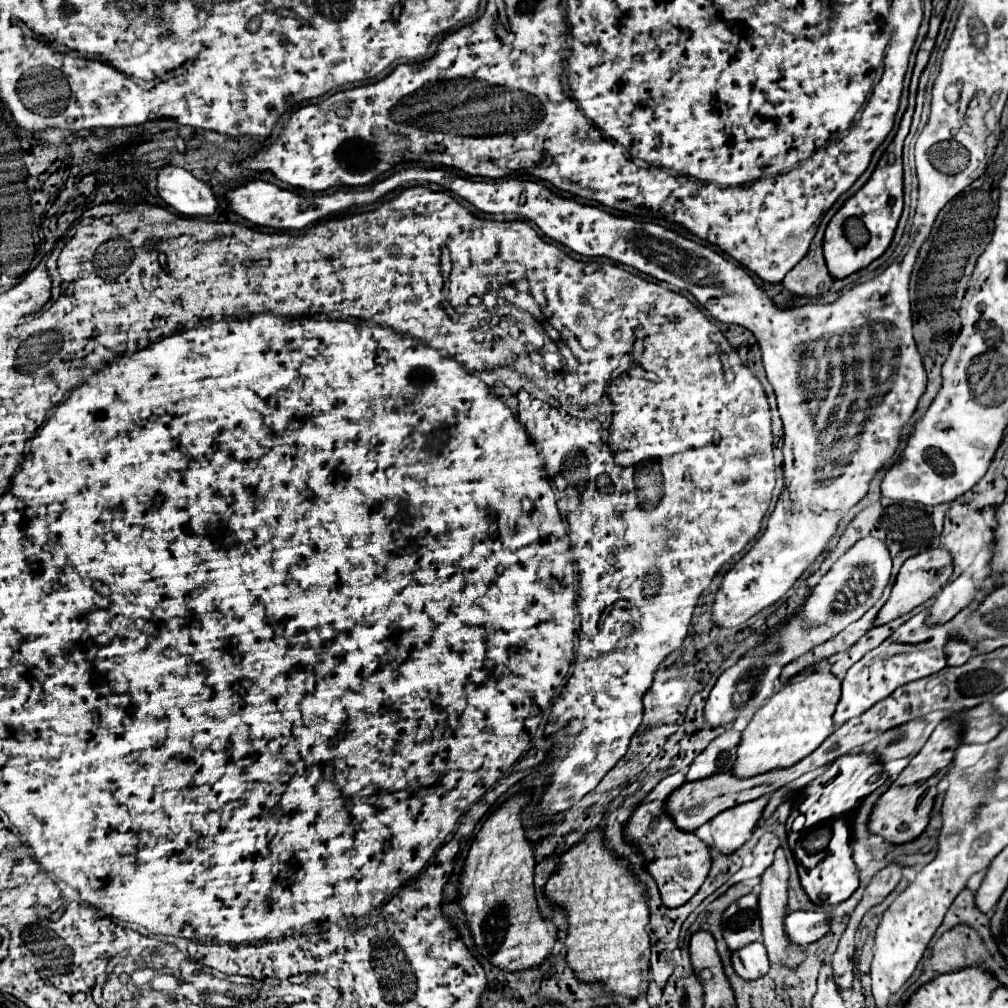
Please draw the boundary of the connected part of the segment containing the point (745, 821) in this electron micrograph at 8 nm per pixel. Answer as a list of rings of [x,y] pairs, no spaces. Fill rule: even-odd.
[[[768,797],[740,803],[710,819],[708,823],[714,837],[714,847],[726,855],[740,849],[750,839],[754,827],[758,825],[764,803],[768,803]]]

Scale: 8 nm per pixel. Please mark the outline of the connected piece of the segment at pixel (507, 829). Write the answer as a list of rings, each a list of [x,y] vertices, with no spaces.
[[[520,791],[488,815],[472,841],[458,889],[478,951],[506,971],[540,965],[550,955],[558,933],[556,925],[540,915],[534,891],[534,843],[530,843],[522,825],[522,811],[530,799],[530,791]]]

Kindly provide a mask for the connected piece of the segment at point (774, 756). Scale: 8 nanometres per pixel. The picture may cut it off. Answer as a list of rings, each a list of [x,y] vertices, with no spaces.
[[[812,673],[798,683],[786,683],[752,717],[742,731],[738,759],[732,767],[736,777],[752,777],[770,767],[790,767],[810,755],[836,727],[832,713],[840,699],[840,679],[834,673]]]

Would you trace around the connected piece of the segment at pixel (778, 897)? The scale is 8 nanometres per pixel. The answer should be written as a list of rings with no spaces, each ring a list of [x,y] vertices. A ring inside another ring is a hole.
[[[778,847],[776,849],[776,857],[774,863],[762,873],[760,883],[758,883],[758,907],[760,907],[760,923],[762,923],[762,939],[768,951],[768,957],[772,963],[780,963],[780,965],[788,965],[788,967],[796,967],[802,959],[802,951],[800,949],[790,949],[788,937],[784,935],[784,915],[786,911],[786,901],[788,901],[788,865],[786,865],[786,857],[784,857],[784,849]]]

